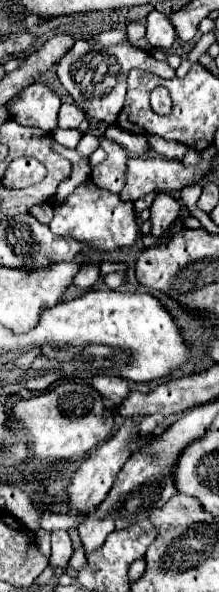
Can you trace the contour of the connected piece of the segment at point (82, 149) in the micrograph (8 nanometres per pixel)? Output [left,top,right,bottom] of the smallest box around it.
[77,133,99,157]

